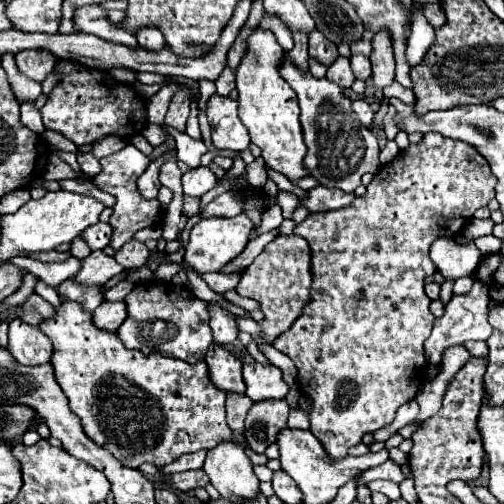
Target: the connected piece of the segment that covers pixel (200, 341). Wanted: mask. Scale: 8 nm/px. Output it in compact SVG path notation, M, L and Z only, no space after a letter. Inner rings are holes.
M146 281L146 283L138 283L132 289L132 293L126 295L128 317L116 333L128 349L136 349L144 355L158 351L158 353L182 359L186 363L204 361L204 355L212 343L212 331L208 325L210 321L208 303L194 297L188 287L184 293L178 293L178 291L180 287L176 285ZM156 319L162 319L168 323L150 323Z

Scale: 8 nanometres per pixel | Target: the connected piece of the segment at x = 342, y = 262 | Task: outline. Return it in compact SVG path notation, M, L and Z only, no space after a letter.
M426 133L424 139L416 145L408 145L404 151L398 153L398 157L384 165L372 179L368 191L364 197L356 197L350 205L346 205L344 209L338 211L328 211L328 213L310 213L302 223L296 225L294 233L304 237L310 245L312 251L312 287L310 287L310 301L306 303L302 315L294 321L294 325L280 335L274 341L274 347L278 351L282 351L284 355L288 355L294 365L298 367L298 385L300 385L300 393L304 397L310 397L314 401L314 409L310 415L310 431L318 437L318 441L326 447L326 451L330 451L332 459L342 459L348 455L348 449L356 443L362 441L364 433L374 433L386 425L390 425L394 421L394 415L398 411L400 405L412 401L420 389L420 385L424 383L426 377L426 367L428 361L424 357L424 341L426 337L430 337L432 331L432 313L428 309L430 299L424 295L424 279L430 273L436 273L436 265L432 263L428 251L434 239L438 237L456 237L464 225L472 219L474 211L480 207L486 207L490 203L490 199L494 199L494 187L496 187L496 179L486 163L486 159L468 143L464 141L454 141L450 137L444 137L440 133Z

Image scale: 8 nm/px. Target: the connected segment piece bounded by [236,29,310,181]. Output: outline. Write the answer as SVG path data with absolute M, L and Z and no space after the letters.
M254 29L248 37L248 51L240 67L236 69L236 89L238 89L238 117L250 133L250 141L260 147L264 163L286 175L290 181L308 177L310 171L304 167L306 145L300 127L300 109L294 89L278 75L278 63L282 61L284 49L278 45L276 37L268 31Z

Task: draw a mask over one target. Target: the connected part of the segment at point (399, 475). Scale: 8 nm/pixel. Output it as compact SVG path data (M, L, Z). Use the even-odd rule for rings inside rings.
M388 459L388 461L382 463L380 467L372 467L372 469L364 471L360 483L370 483L370 481L374 481L374 479L390 479L390 481L400 483L400 481L406 479L406 475L402 473L402 469L400 469L392 459Z

